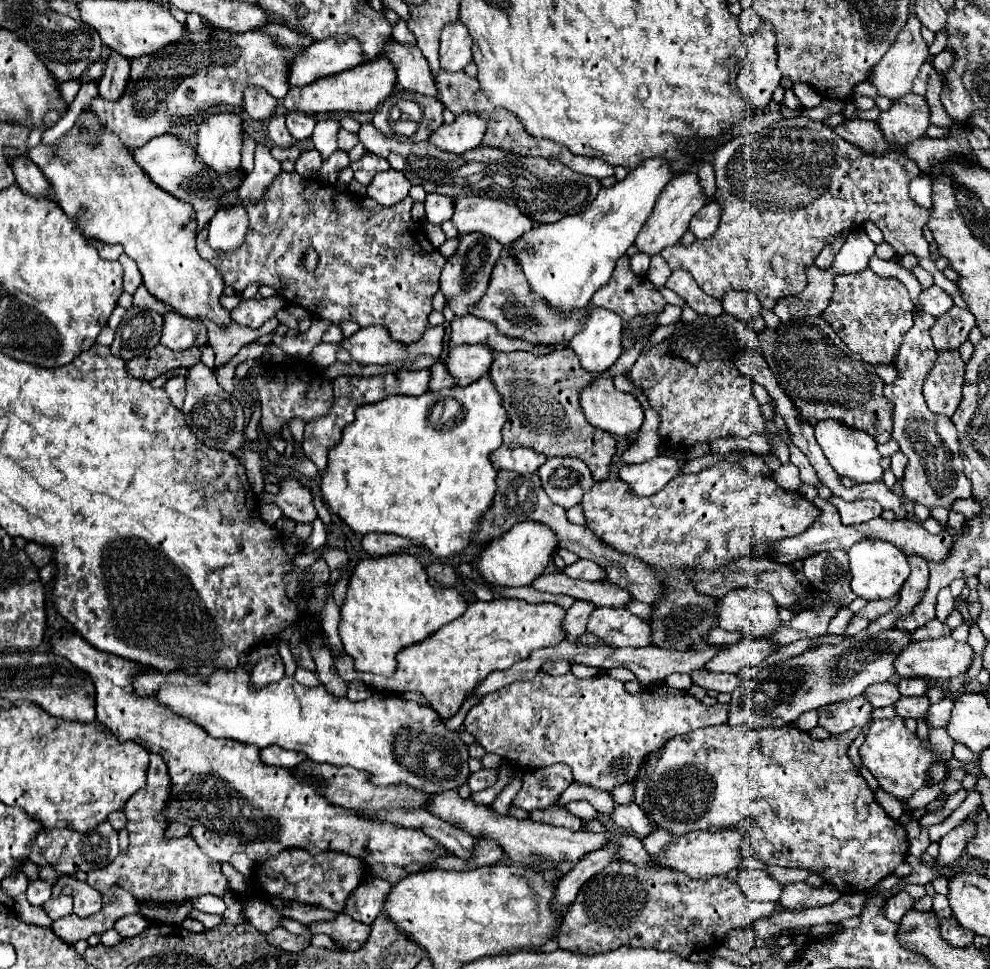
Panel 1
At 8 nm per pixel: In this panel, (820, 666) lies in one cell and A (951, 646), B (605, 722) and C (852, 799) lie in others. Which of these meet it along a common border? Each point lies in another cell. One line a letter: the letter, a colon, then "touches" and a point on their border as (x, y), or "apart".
A: touches (897, 654)
B: touches (728, 713)
C: touches (759, 728)

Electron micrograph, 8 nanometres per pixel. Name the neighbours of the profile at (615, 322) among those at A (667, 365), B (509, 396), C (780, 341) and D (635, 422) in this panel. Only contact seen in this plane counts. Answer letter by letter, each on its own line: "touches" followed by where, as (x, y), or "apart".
A: apart
B: touches (579, 360)
C: apart
D: touches (613, 364)

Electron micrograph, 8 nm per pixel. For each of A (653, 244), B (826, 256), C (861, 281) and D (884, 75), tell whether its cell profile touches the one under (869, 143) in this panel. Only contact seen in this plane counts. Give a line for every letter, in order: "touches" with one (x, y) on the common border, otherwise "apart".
A: apart
B: apart
C: apart
D: apart

